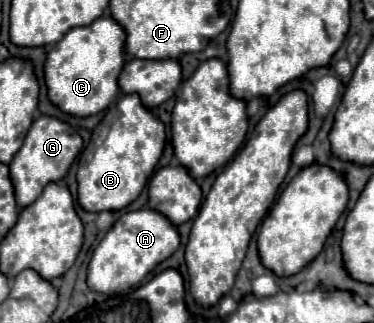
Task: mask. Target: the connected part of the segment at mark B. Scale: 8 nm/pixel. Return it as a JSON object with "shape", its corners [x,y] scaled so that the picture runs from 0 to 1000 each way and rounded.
{"shape":[[[364,288],[326,294],[305,331],[289,337],[275,372],[246,409],[241,440],[209,486],[206,570],[209,622],[230,653],[316,653],[348,635],[385,585],[396,554],[406,548],[444,443],[444,393],[439,381],[406,356],[406,344],[374,313]]]}

